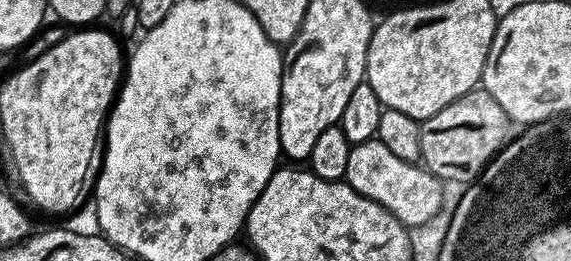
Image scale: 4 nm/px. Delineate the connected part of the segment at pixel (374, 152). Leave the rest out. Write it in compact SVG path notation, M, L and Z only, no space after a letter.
M377 139L351 146L345 180L361 195L373 199L382 209L388 209L402 225L408 227L429 224L443 209L444 182L422 164L393 155L393 151Z

